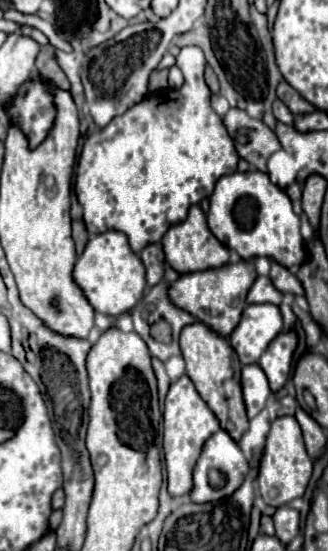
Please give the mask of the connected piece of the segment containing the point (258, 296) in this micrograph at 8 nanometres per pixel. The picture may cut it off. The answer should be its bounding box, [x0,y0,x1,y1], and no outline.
[247,277,281,305]

